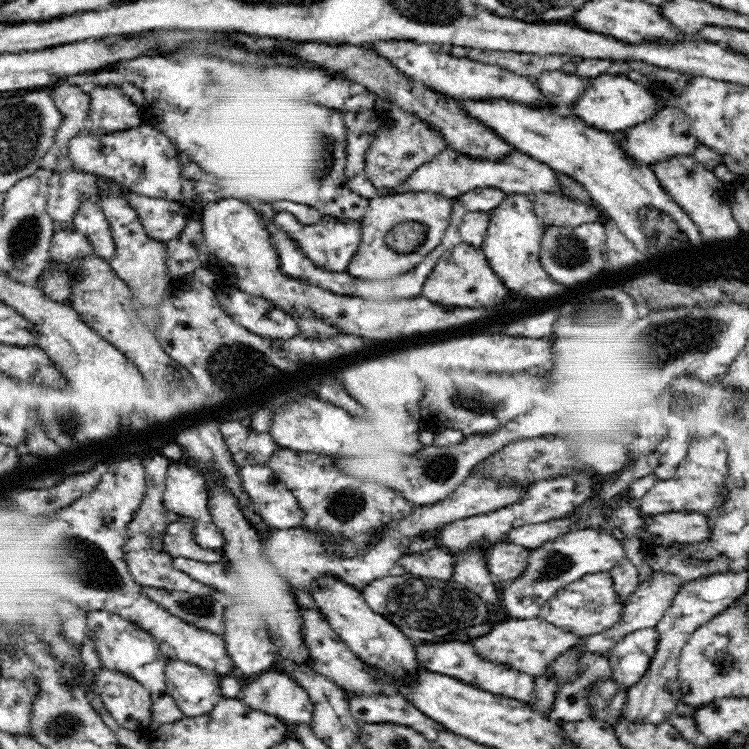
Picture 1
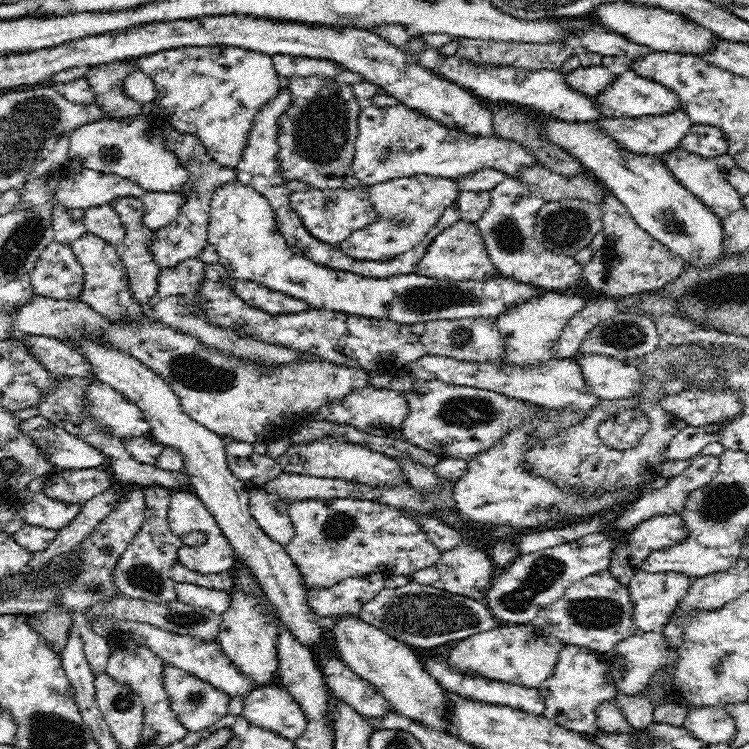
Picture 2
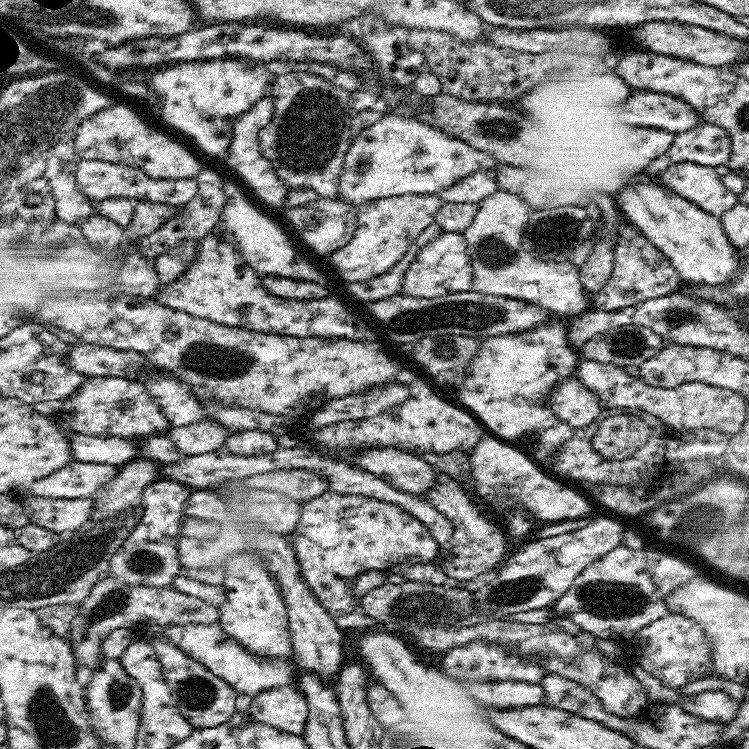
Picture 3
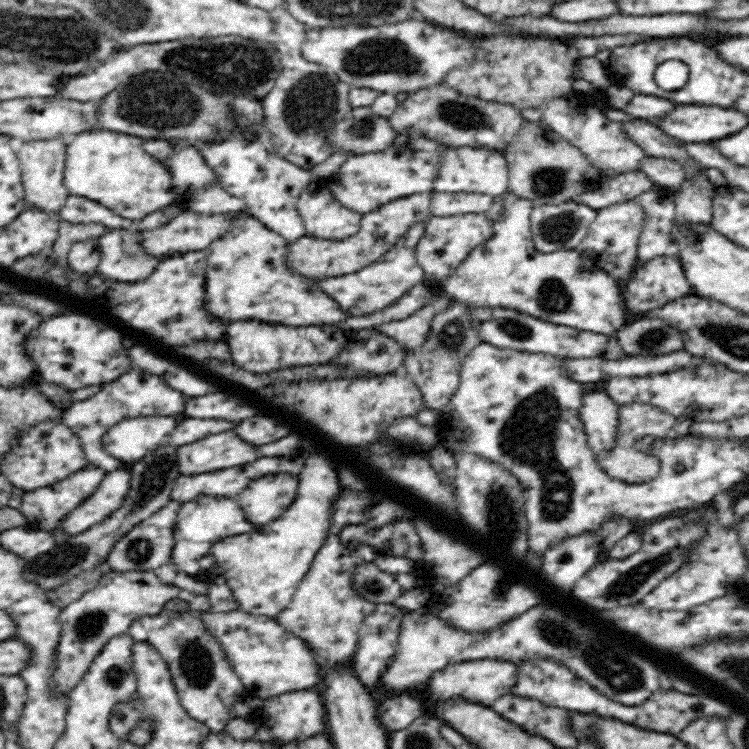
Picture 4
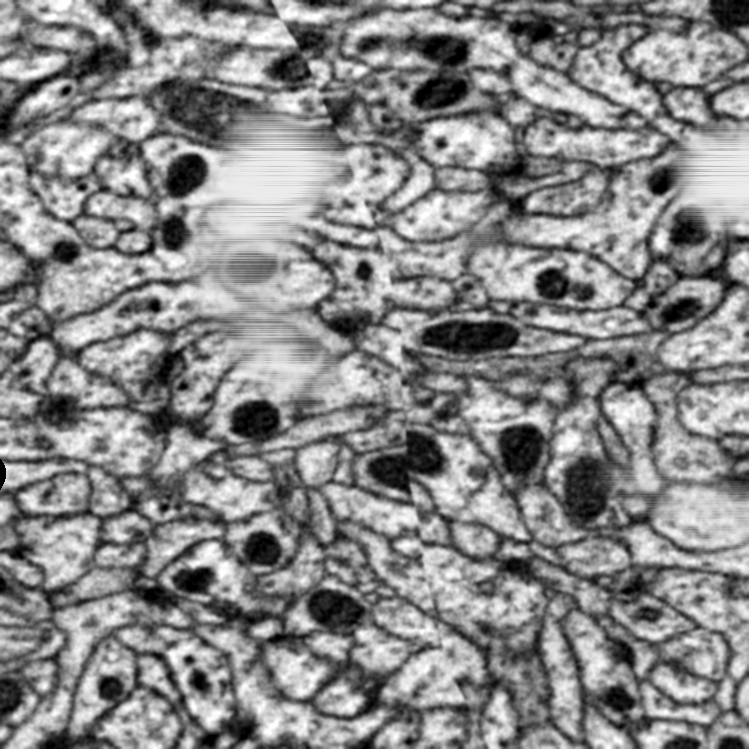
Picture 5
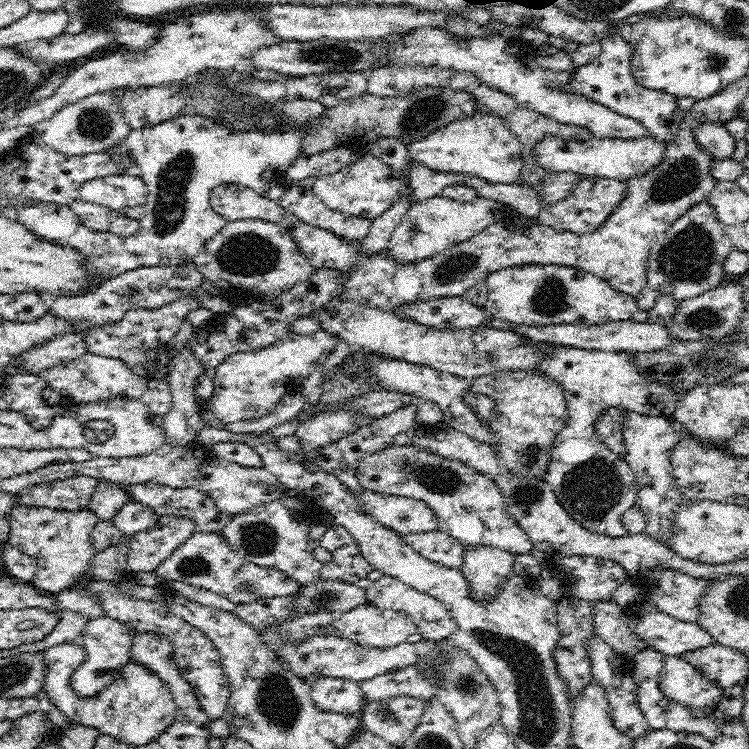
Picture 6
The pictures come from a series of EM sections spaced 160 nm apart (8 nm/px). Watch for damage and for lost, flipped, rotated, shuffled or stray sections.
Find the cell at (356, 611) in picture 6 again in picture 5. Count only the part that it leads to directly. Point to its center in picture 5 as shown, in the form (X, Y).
(376, 651)

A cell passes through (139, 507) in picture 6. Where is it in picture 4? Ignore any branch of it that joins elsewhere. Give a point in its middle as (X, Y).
(115, 488)

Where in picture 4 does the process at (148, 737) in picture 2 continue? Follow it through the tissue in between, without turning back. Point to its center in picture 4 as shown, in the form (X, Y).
(179, 741)

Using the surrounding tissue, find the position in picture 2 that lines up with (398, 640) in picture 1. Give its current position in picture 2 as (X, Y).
(394, 648)

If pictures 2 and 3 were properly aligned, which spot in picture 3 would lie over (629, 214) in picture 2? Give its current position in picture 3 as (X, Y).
(623, 222)

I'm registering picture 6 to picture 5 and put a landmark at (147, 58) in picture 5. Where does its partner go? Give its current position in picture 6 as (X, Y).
(143, 45)

